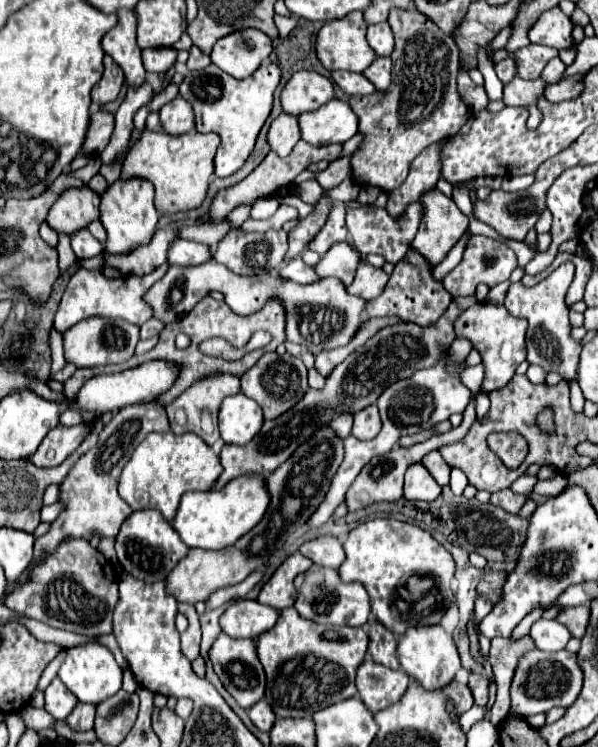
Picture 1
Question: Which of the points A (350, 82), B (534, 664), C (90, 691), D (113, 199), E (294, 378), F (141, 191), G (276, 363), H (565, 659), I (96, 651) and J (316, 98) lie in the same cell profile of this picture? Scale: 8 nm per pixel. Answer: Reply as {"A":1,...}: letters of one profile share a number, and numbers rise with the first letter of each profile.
{"A":1,"B":2,"C":3,"D":4,"E":5,"F":4,"G":5,"H":2,"I":3,"J":6}

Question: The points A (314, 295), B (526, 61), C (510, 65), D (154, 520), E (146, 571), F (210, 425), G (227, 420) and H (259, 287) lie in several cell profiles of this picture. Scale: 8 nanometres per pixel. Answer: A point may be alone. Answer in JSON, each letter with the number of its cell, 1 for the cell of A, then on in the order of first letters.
{"A":1,"B":2,"C":3,"D":4,"E":4,"F":5,"G":6,"H":1}

